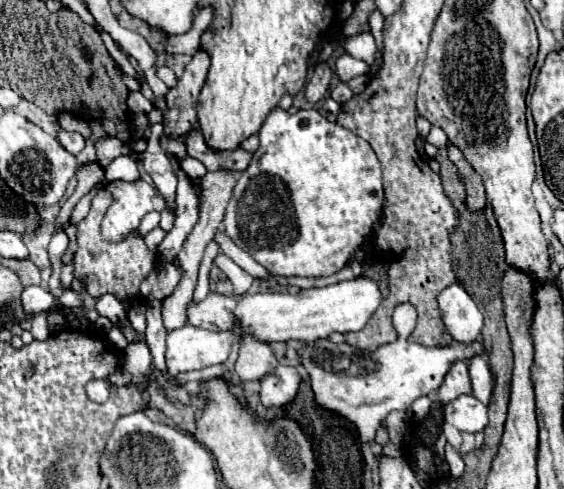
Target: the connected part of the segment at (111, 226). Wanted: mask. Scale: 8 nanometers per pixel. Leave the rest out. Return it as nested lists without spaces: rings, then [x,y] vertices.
[[[148,187],[146,191],[116,191],[116,203],[108,209],[102,221],[102,235],[108,241],[118,241],[120,237],[126,237],[132,229],[136,229],[142,221],[142,217],[156,209],[166,209],[164,199],[158,195],[154,187]]]

